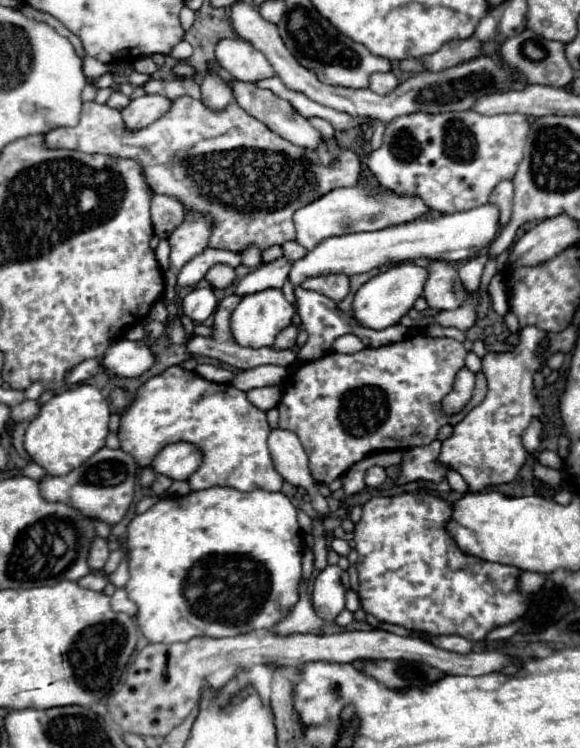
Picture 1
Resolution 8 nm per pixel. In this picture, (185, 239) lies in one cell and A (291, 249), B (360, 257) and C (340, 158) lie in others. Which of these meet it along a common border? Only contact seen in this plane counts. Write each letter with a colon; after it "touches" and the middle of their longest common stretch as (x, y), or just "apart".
A: apart
B: apart
C: touches (209, 219)

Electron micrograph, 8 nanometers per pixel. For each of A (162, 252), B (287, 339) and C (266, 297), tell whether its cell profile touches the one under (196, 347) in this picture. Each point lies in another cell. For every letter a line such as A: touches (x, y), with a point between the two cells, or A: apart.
A: apart
B: touches (281, 348)
C: touches (232, 335)

